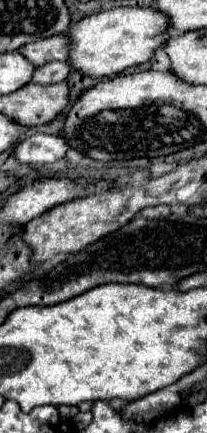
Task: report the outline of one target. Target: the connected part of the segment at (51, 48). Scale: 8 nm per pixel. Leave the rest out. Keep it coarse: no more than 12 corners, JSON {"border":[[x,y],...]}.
{"border":[[51,36],[19,50],[33,66],[67,60],[67,38]]}

